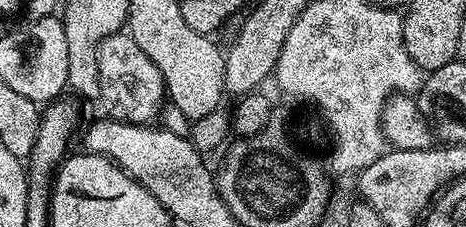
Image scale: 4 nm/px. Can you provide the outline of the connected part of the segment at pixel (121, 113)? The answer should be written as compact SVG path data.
M127 31L110 34L101 42L98 50L98 86L100 87L99 107L104 107L103 115L109 120L121 120L127 124L151 125L159 117L160 109L166 100L162 74L158 67L146 56L145 51L134 42Z

